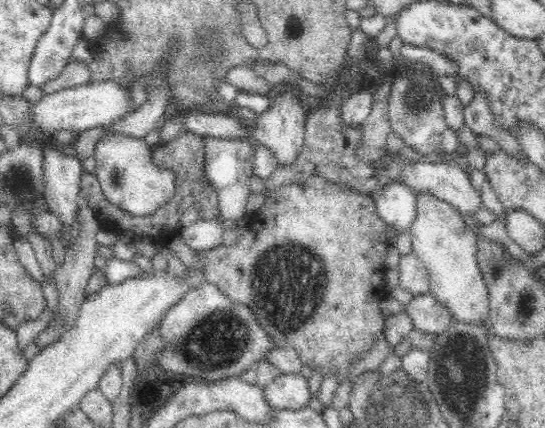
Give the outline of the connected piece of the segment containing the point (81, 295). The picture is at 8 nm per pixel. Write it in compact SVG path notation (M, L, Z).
M82 200L79 202L79 217L82 222L81 233L79 233L79 239L75 241L73 247L68 248L65 253L65 259L63 265L56 266L52 273L52 283L54 283L58 291L59 305L55 313L51 314L51 321L48 327L45 327L45 331L39 333L34 339L34 343L39 346L39 349L45 349L51 342L57 341L59 337L70 326L74 325L74 319L78 315L78 310L81 309L82 302L86 300L85 287L89 285L91 276L95 265L93 261L96 257L96 244L95 234L101 229L98 220L95 219L93 211Z

